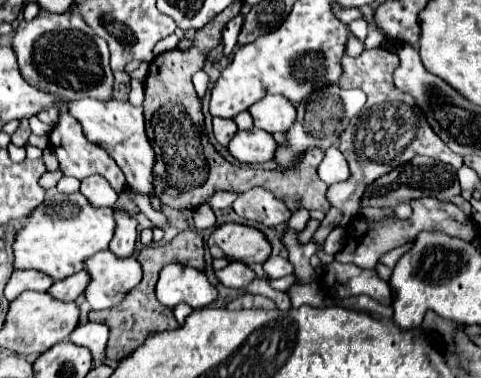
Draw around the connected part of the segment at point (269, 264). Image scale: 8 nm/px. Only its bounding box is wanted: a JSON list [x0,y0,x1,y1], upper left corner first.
[263,256,293,278]

